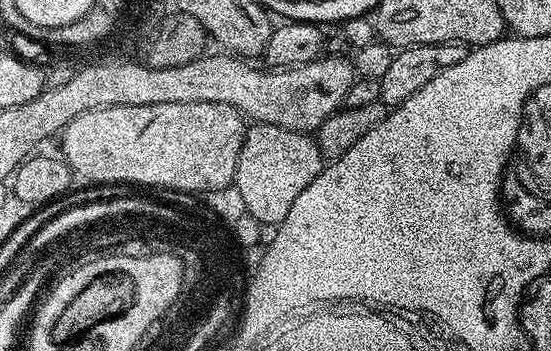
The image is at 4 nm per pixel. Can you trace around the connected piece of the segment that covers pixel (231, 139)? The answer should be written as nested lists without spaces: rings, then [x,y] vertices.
[[[197,102],[196,104],[148,104],[147,106],[113,106],[112,108],[100,108],[99,110],[85,110],[80,116],[76,116],[62,131],[61,157],[66,161],[71,171],[90,182],[155,182],[153,185],[159,190],[176,190],[185,194],[203,196],[209,190],[222,190],[233,187],[234,173],[236,172],[236,160],[240,160],[240,148],[248,129],[243,115],[236,108],[228,104],[216,104],[215,102]]]

